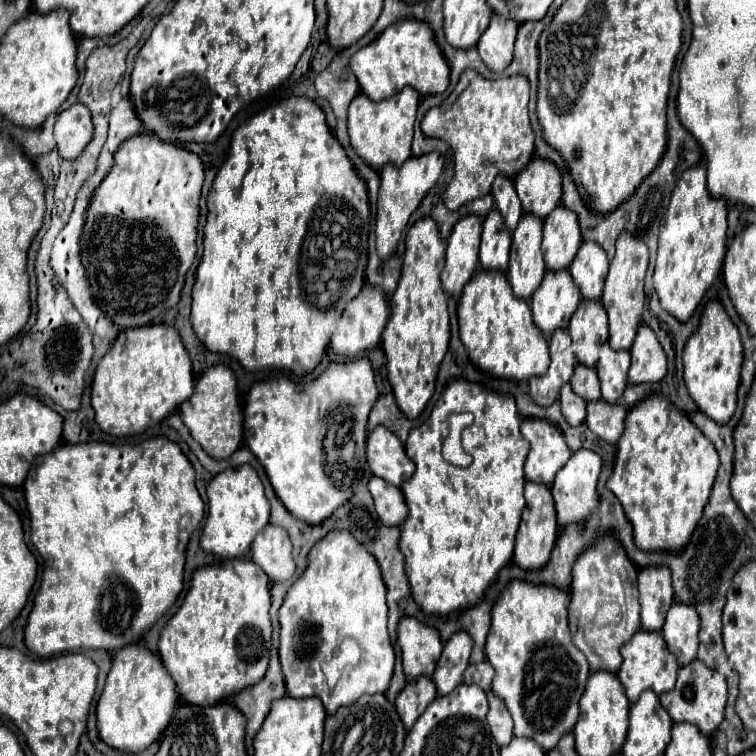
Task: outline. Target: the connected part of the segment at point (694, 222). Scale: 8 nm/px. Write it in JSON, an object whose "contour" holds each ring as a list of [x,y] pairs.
{"contour":[[[705,162],[683,172],[673,188],[669,208],[661,221],[655,262],[655,292],[661,306],[679,322],[685,322],[701,302],[705,290],[711,286],[721,270],[725,256],[727,234],[727,206],[725,200],[713,198],[705,188]]]}

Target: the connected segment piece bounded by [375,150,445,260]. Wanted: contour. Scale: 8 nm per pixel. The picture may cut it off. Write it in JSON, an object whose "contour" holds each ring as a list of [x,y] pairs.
{"contour":[[[433,150],[423,156],[411,156],[401,166],[387,164],[381,168],[381,186],[379,186],[379,200],[377,200],[377,228],[375,228],[375,236],[377,236],[375,248],[381,260],[387,260],[389,254],[393,254],[393,250],[397,248],[411,212],[419,206],[423,196],[435,186],[435,182],[439,180],[443,172],[443,164],[445,164],[443,154],[439,150]]]}

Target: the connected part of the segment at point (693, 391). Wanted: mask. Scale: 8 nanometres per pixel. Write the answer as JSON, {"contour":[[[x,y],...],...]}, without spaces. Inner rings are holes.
{"contour":[[[719,300],[707,302],[697,330],[691,334],[683,348],[683,380],[697,408],[719,424],[729,422],[735,412],[741,362],[743,346],[739,340],[737,326],[731,322]]]}

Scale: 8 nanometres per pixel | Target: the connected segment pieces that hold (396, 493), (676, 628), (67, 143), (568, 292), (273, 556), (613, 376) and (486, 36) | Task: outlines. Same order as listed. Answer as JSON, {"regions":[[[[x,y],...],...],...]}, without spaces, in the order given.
{"regions":[[[[373,476],[369,480],[369,492],[373,496],[377,516],[385,526],[399,526],[405,520],[407,508],[405,508],[403,492],[397,486],[391,486],[383,478]]],[[[673,602],[663,624],[663,638],[669,648],[677,650],[679,666],[685,666],[695,660],[697,654],[697,632],[699,632],[699,614],[693,606]]],[[[75,102],[63,110],[55,122],[55,140],[59,156],[65,160],[77,158],[93,138],[93,124],[89,108]]],[[[547,270],[537,294],[531,298],[533,322],[545,336],[549,336],[555,328],[567,328],[579,302],[581,294],[569,270]]],[[[273,524],[265,526],[265,530],[253,540],[251,560],[257,562],[273,582],[283,582],[295,574],[289,534]]],[[[607,342],[601,346],[601,356],[597,362],[597,374],[601,382],[601,396],[605,402],[617,402],[623,394],[627,384],[627,370],[629,370],[629,352],[613,350]]],[[[499,14],[491,16],[487,30],[481,34],[477,42],[479,56],[485,66],[493,72],[503,72],[513,58],[513,44],[519,24],[513,18],[505,18]]]]}

